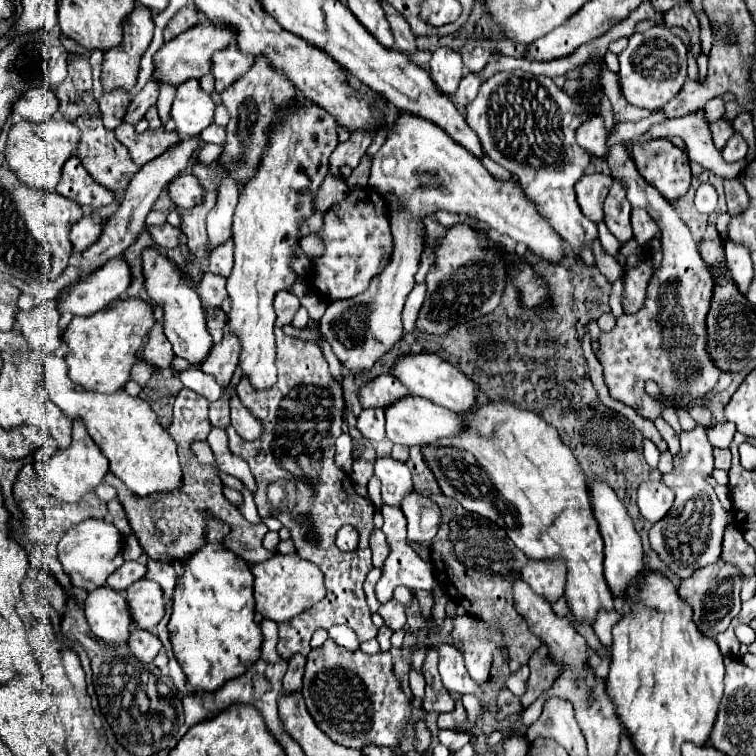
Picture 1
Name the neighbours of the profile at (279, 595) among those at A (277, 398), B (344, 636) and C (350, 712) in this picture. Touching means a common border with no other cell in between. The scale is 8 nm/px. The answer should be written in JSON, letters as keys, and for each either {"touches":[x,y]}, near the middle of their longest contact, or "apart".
{"A":{"touches":[324,585]},"B":"apart","C":"apart"}

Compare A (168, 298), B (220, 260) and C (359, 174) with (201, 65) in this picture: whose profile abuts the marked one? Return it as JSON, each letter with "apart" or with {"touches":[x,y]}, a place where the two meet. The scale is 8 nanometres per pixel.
{"A":"apart","B":"apart","C":"apart"}

